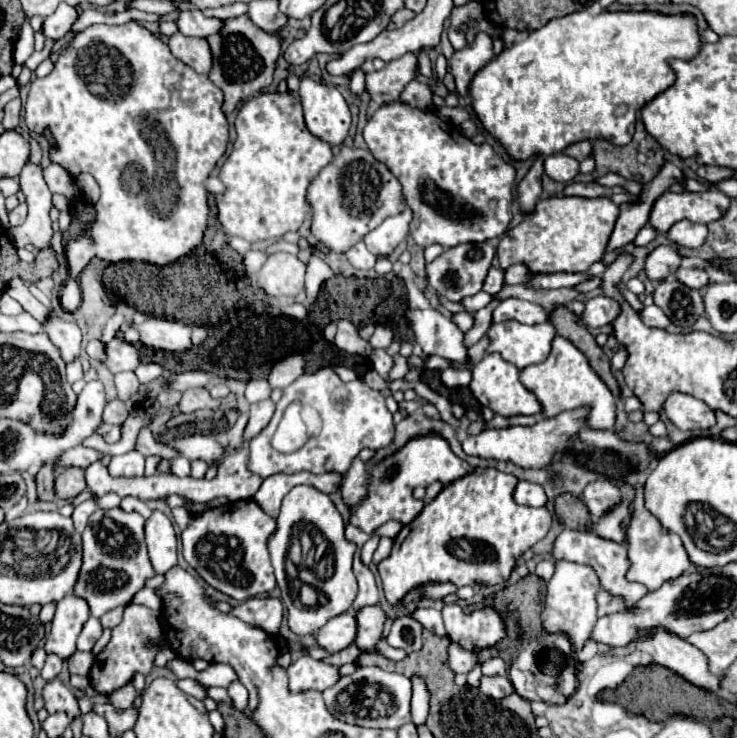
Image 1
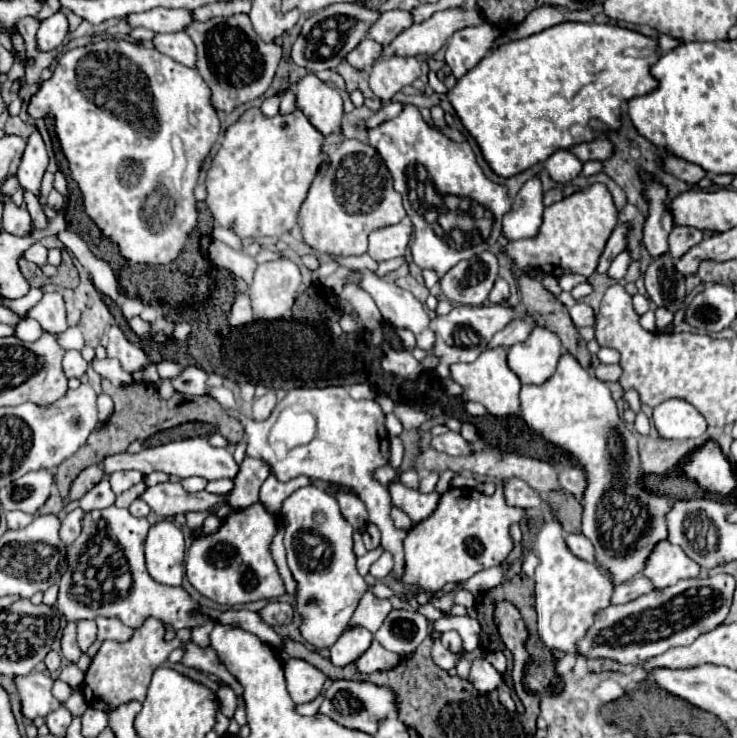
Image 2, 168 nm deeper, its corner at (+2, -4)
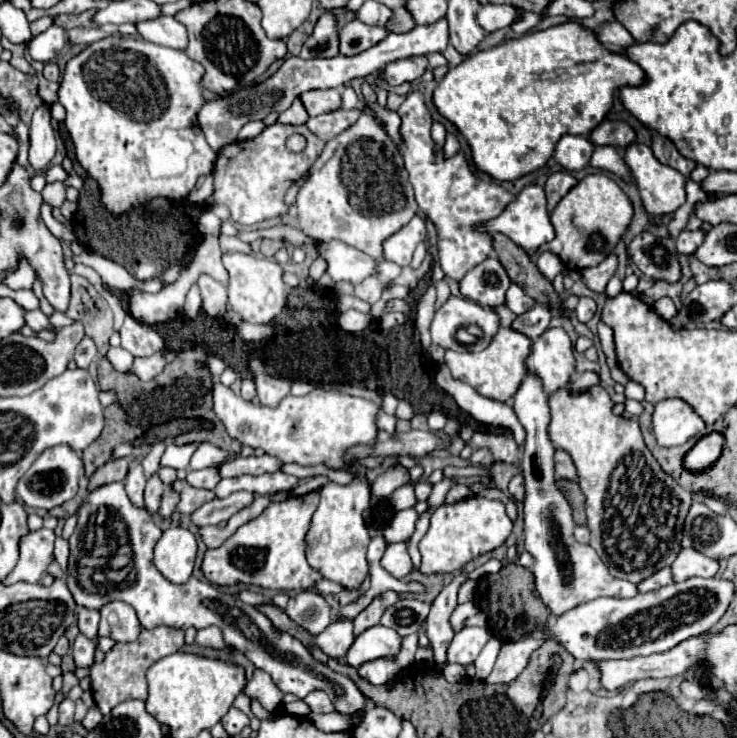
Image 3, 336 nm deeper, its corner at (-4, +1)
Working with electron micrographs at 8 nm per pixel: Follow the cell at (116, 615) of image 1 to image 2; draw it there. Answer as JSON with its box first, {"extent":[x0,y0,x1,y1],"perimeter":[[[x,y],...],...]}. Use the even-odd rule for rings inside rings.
{"extent":[97,618,133,642],"perimeter":[[[97,618],[97,626],[99,626],[99,640],[117,640],[117,642],[125,642],[131,638],[133,630],[119,622],[119,618]]]}

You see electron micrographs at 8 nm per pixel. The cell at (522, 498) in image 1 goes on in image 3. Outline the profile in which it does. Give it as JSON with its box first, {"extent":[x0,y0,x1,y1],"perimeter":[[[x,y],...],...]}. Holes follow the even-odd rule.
{"extent":[509,473,525,503],"perimeter":[[[521,473],[515,475],[515,477],[511,479],[511,483],[509,483],[509,491],[511,491],[511,495],[513,495],[513,499],[515,499],[517,503],[523,503],[523,499],[525,499],[525,485],[523,485],[523,477],[521,477]]]}

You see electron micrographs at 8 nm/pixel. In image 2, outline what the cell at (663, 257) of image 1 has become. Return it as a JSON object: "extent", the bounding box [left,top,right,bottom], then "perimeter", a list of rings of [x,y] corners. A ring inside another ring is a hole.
{"extent":[643,176,673,258],"perimeter":[[[645,176],[645,184],[647,184],[647,200],[649,200],[649,218],[645,220],[645,228],[643,228],[643,244],[651,258],[659,258],[669,252],[667,238],[673,230],[673,218],[671,212],[667,210],[667,204],[663,202],[667,190],[661,184],[651,182],[649,176]]]}

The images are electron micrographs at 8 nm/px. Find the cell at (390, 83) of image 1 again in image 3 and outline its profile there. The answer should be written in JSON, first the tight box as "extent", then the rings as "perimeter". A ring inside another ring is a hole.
{"extent":[385,57,427,87],"perimeter":[[[409,57],[409,59],[399,59],[393,61],[385,67],[385,79],[391,87],[401,85],[401,83],[413,83],[417,81],[427,69],[427,57]]]}

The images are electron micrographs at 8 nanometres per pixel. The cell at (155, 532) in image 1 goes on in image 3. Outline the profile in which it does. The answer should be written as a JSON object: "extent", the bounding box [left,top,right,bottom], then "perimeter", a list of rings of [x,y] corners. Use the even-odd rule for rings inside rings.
{"extent":[155,527,197,583],"perimeter":[[[171,527],[163,531],[155,547],[155,565],[171,583],[185,583],[193,575],[197,541],[189,529]]]}

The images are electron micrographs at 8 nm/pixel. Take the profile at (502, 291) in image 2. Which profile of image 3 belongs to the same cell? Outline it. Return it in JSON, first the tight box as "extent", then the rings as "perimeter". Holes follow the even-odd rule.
{"extent":[507,285,535,315],"perimeter":[[[511,285],[507,291],[507,307],[515,313],[515,315],[523,315],[527,313],[531,307],[535,305],[533,297],[529,297],[519,285]]]}

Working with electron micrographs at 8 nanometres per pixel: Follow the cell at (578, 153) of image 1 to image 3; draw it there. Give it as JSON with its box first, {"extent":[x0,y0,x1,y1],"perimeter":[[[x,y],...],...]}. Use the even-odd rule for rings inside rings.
{"extent":[589,119,635,149],"perimeter":[[[605,119],[591,135],[589,139],[595,143],[595,145],[613,145],[617,149],[623,149],[627,147],[629,143],[635,141],[635,131],[629,123],[625,121],[609,121]]]}

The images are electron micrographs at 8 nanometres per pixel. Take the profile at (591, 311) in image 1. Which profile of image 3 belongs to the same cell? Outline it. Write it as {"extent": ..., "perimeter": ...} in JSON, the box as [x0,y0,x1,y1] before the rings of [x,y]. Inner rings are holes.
{"extent":[575,297,595,323],"perimeter":[[[581,297],[579,299],[579,305],[575,309],[575,315],[581,323],[587,323],[593,315],[595,315],[595,301],[589,299],[589,297]]]}

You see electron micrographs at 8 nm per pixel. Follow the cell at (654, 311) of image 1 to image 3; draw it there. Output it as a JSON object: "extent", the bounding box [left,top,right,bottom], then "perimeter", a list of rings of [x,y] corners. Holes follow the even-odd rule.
{"extent":[653,297,677,319],"perimeter":[[[661,297],[659,301],[655,301],[653,303],[653,307],[655,307],[655,311],[663,317],[663,319],[673,319],[675,315],[677,315],[677,309],[675,309],[675,303],[669,299],[669,297]]]}

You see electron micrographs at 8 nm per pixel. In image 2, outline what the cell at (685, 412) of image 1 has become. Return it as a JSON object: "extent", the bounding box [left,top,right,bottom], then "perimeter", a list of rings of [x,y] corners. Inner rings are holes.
{"extent":[653,398,707,440],"perimeter":[[[679,398],[665,400],[653,410],[653,424],[661,438],[685,440],[697,438],[707,430],[707,420],[689,404]]]}

